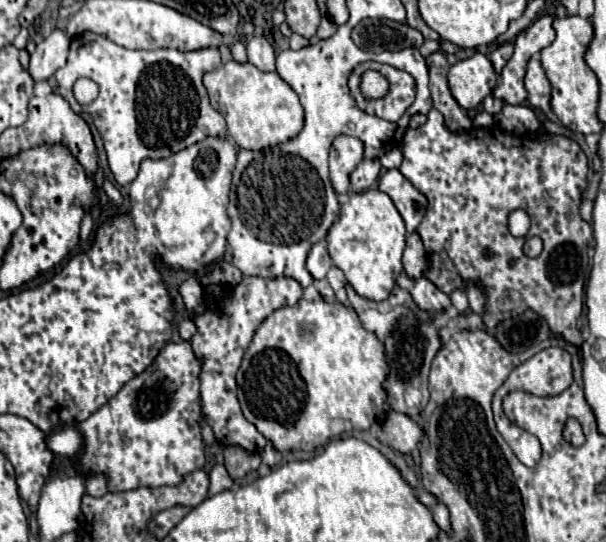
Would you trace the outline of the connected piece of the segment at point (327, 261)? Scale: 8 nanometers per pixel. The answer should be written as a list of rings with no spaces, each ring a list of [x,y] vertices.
[[[321,240],[311,248],[311,252],[307,256],[307,270],[311,272],[311,276],[315,280],[323,280],[325,274],[329,272],[329,268],[331,268],[331,258],[327,252],[327,244]]]

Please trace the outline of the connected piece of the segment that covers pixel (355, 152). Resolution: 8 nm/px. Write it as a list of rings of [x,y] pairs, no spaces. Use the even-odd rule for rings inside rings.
[[[337,136],[329,152],[329,174],[337,194],[349,192],[349,174],[363,160],[363,142],[353,136]]]

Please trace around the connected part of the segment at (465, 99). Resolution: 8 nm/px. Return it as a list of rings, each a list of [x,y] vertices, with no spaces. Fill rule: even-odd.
[[[473,54],[449,70],[449,90],[463,110],[477,108],[493,92],[497,74],[485,54]]]

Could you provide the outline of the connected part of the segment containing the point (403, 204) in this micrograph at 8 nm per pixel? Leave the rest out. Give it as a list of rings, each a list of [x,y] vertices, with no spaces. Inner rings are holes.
[[[395,168],[387,170],[379,178],[377,188],[393,200],[395,208],[399,210],[399,214],[407,226],[407,234],[413,234],[425,216],[427,198]]]

